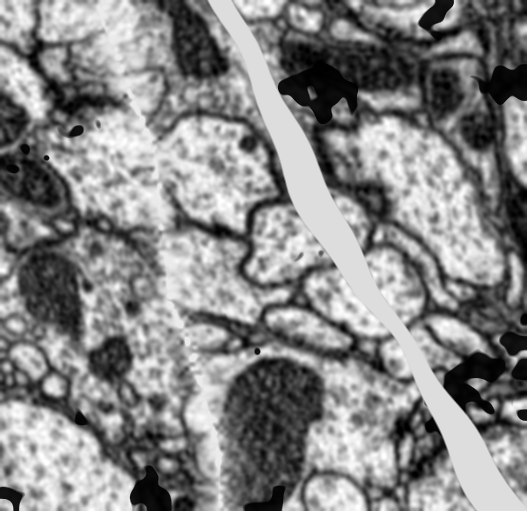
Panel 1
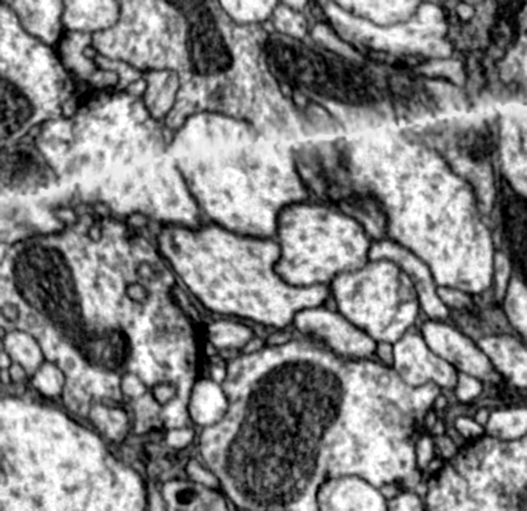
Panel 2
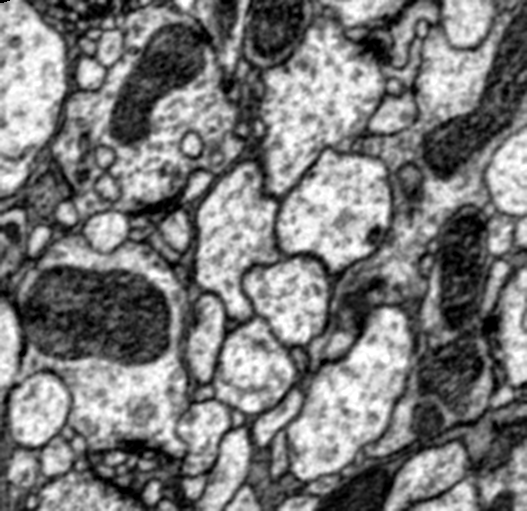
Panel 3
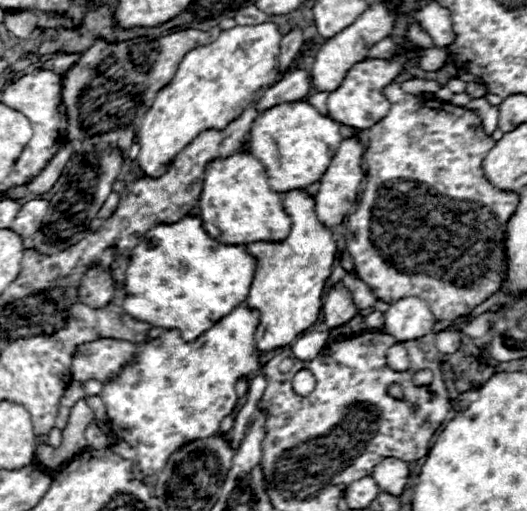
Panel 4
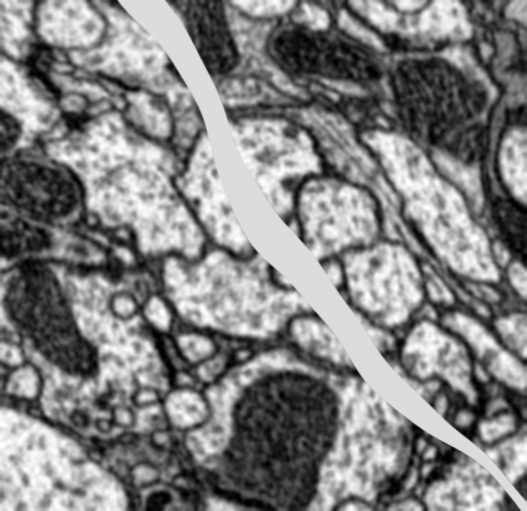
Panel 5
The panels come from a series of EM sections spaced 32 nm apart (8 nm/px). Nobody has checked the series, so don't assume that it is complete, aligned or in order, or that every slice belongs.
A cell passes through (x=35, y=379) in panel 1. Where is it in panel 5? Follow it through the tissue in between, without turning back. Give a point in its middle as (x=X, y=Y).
(x=8, y=353)

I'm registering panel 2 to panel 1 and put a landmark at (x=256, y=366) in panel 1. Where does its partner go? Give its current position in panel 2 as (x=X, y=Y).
(x=279, y=367)

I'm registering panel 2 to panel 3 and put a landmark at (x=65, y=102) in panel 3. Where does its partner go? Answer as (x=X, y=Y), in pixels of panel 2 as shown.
(x=69, y=415)

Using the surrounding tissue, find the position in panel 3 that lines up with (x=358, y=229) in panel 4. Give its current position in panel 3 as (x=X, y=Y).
(x=176, y=302)

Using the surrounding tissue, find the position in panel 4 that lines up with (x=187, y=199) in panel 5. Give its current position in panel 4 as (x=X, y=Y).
(x=211, y=325)

